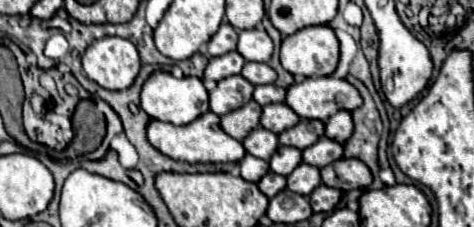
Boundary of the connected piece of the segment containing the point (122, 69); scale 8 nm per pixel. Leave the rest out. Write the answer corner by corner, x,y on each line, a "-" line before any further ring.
122,37
96,39
82,55
84,73
104,89
126,89
140,71
136,47

